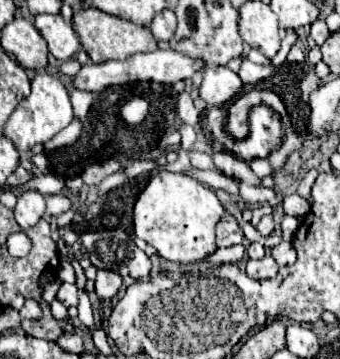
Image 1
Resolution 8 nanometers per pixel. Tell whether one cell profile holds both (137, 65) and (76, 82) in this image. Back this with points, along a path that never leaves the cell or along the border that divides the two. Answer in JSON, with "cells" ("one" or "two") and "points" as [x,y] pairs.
{"cells":"one","points":[[80,76]]}

